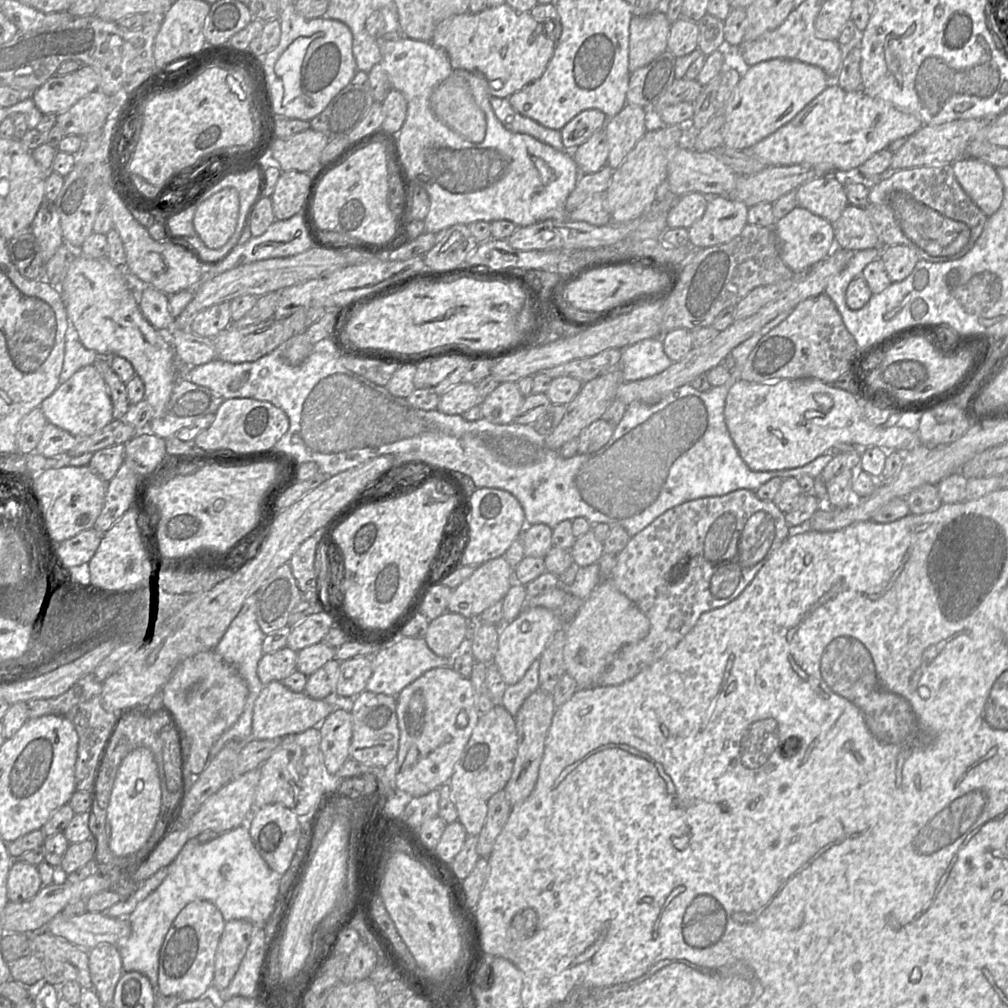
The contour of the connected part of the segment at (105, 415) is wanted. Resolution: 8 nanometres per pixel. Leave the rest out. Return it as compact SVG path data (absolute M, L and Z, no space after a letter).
M88 365L44 399L40 405L48 422L68 431L76 437L88 437L104 428L113 418L113 406L106 383L94 365Z

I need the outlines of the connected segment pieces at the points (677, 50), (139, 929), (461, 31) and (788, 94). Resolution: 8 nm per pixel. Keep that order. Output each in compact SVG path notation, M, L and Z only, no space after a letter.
M681 16L671 23L667 50L675 57L688 55L698 48L698 35L698 24Z
M241 825L237 828L234 828L228 832L225 832L221 834L219 837L217 837L214 840L211 840L206 843L200 843L196 838L190 839L186 842L186 844L181 849L180 853L176 857L176 859L168 866L168 874L166 878L163 880L163 882L159 885L159 887L153 891L146 899L144 899L142 902L140 902L135 910L128 916L128 922L131 926L131 933L129 937L127 937L125 940L121 940L117 944L118 951L121 955L122 959L122 966L124 972L139 972L146 976L154 991L155 999L156 997L159 997L160 994L158 992L158 969L159 969L159 953L161 946L163 944L163 941L165 939L166 934L168 933L173 921L177 917L177 915L180 913L180 911L190 902L198 901L198 900L205 900L208 902L211 902L214 904L219 911L221 912L223 919L225 922L229 922L232 920L247 920L254 924L255 927L263 927L272 915L273 911L275 910L276 901L278 899L278 892L280 888L280 880L281 875L277 874L273 870L270 869L270 867L267 865L267 863L264 861L264 859L261 857L259 852L257 851L250 833L248 829Z
M505 3L476 14L467 12L445 19L436 27L431 43L446 52L453 68L466 70L480 78L488 93L499 98L508 98L539 79L556 47L556 42L542 32L542 25L529 12L517 11Z
M776 58L744 67L740 81L735 86L725 107L719 112L725 118L724 146L740 151L751 148L790 122L831 82L834 81L821 68L796 60Z

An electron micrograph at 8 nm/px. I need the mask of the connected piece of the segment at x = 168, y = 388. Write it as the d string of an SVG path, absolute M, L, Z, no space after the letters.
M79 255L58 289L80 342L97 352L99 357L121 356L127 359L145 385L144 399L153 407L153 418L162 418L179 375L179 361L167 334L156 329L142 314L128 284L127 274L125 267L113 265L108 258L92 259Z

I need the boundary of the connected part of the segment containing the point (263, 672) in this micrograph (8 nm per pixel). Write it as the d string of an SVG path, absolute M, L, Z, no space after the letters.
M287 646L273 653L263 654L257 674L263 685L282 681L296 670L297 652Z

